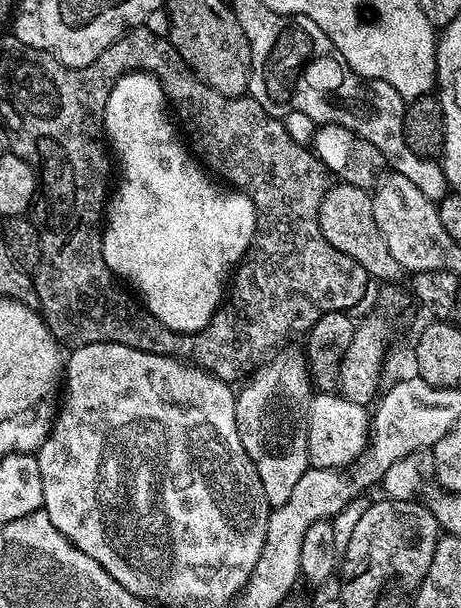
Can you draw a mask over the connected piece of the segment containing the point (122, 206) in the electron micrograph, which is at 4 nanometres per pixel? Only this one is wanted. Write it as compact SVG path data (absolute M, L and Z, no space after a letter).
M130 71L127 75L122 75L120 79L115 80L113 89L109 93L109 101L103 110L103 129L106 138L109 140L110 150L117 156L118 170L119 167L123 170L123 180L120 181L119 188L117 188L116 191L114 188L113 194L110 196L109 202L105 207L103 256L105 257L105 265L109 265L109 269L115 276L120 280L128 279L128 281L123 281L130 284L136 292L139 290L140 293L143 294L143 299L141 298L142 306L151 311L153 317L157 317L157 321L161 321L166 327L174 331L185 335L193 335L195 332L200 331L200 329L215 316L216 311L219 310L225 299L225 283L223 287L223 278L225 278L226 275L228 278L228 276L232 274L233 269L242 263L243 256L247 254L247 250L251 247L251 238L255 235L255 206L249 196L243 194L242 191L238 189L228 189L226 186L216 182L216 180L196 162L192 152L188 150L184 144L184 148L179 144L180 132L177 130L177 127L177 132L175 132L175 127L171 124L171 119L167 116L167 111L169 112L167 94L161 89L158 79L154 79L154 77L147 74L147 72Z

